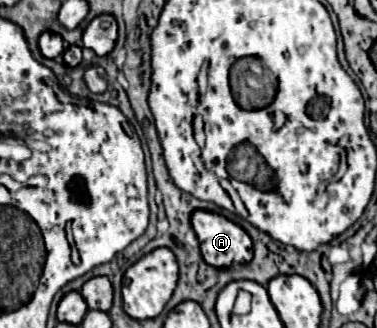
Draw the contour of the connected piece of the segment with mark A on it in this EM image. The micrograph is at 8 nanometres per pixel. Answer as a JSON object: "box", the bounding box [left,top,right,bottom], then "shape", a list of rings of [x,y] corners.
{"box":[191,210,253,268],"shape":[[[197,210],[191,224],[201,242],[201,254],[207,264],[215,268],[229,268],[233,262],[247,264],[253,258],[249,234],[225,216]]]}

